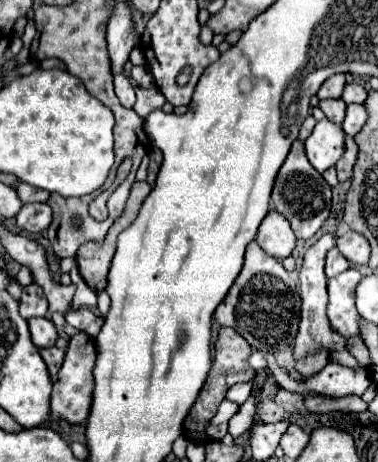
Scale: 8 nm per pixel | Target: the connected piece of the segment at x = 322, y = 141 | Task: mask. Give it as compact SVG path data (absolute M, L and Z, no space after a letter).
M323 118L315 124L311 136L305 140L305 152L309 162L317 172L323 172L343 156L345 152L345 132L341 126Z

